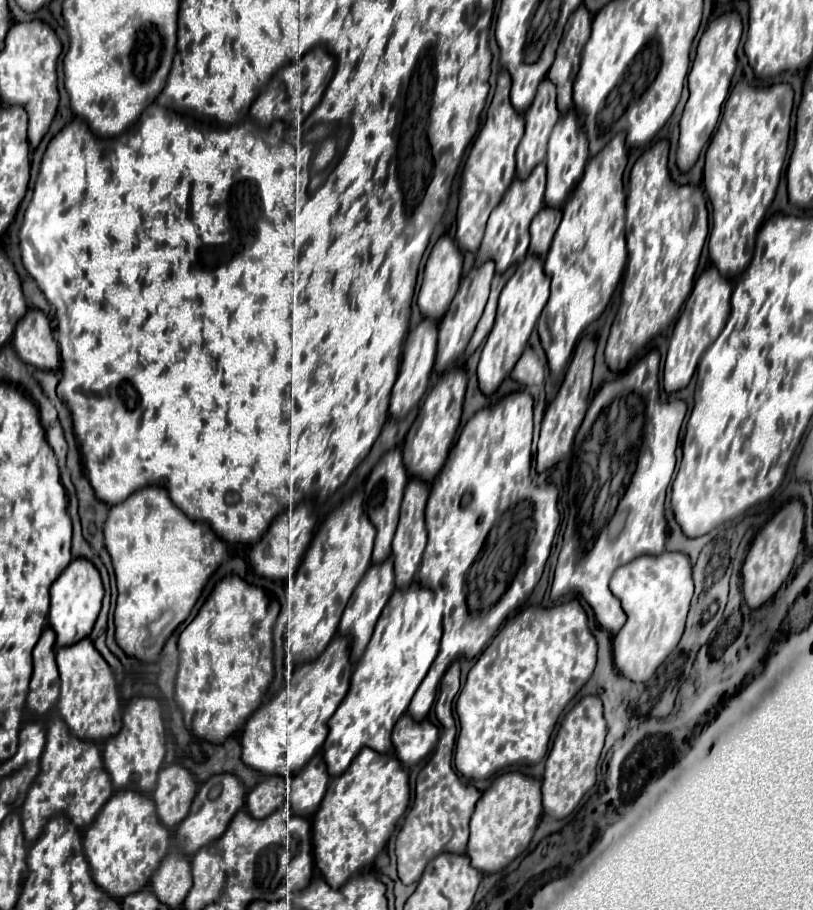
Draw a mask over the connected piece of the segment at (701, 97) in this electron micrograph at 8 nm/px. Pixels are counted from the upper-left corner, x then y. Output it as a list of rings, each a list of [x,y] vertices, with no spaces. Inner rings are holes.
[[[730,12],[716,20],[710,20],[706,32],[700,38],[698,54],[696,54],[696,60],[688,74],[690,98],[686,102],[686,108],[684,108],[684,114],[680,120],[680,144],[678,144],[678,156],[676,156],[676,164],[678,164],[680,172],[688,172],[696,164],[702,148],[708,144],[708,140],[720,120],[722,104],[728,98],[730,82],[732,82],[734,70],[736,70],[736,48],[740,44],[740,36],[742,36],[740,16],[736,12]]]

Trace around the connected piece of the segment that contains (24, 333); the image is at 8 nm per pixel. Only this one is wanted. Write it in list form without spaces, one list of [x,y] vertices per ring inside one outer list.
[[[28,310],[16,326],[12,344],[22,362],[38,370],[58,370],[58,344],[52,338],[52,328],[44,312]]]

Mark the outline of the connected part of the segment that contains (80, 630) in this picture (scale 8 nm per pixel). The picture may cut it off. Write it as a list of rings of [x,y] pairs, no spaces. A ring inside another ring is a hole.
[[[78,558],[70,562],[70,566],[60,574],[60,578],[52,584],[50,588],[50,614],[48,614],[48,626],[56,634],[56,648],[66,648],[82,638],[90,636],[94,622],[98,618],[98,612],[102,608],[102,596],[104,596],[104,586],[100,580],[98,570],[92,566],[92,562]]]

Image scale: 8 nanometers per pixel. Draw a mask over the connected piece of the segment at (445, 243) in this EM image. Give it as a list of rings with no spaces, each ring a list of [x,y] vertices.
[[[442,236],[432,254],[428,258],[424,270],[424,282],[418,294],[420,312],[434,322],[444,318],[462,276],[462,252],[450,240],[450,236]]]

